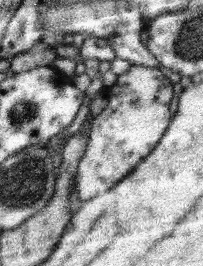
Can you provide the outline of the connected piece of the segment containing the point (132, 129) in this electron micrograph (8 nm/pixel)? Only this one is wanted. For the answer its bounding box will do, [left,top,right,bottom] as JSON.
[75,64,172,201]

